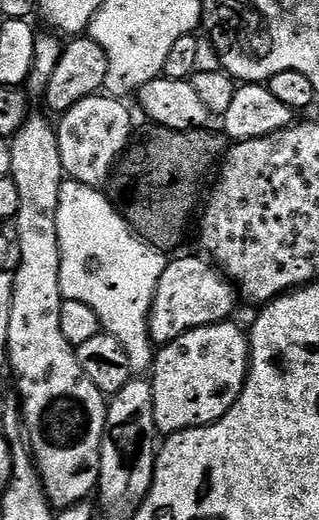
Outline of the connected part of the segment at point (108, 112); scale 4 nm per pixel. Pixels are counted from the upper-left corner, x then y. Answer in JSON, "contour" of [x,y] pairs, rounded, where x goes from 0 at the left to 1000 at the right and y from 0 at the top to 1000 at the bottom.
{"contour":[[[307,177],[285,188],[248,192],[248,200],[188,221],[191,237],[182,233],[172,242],[185,300],[197,300],[197,323],[226,348],[317,362],[351,344],[379,298],[401,288],[423,258],[417,227],[392,202],[376,188]]]}

